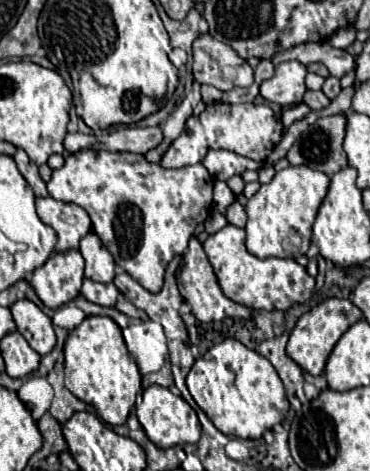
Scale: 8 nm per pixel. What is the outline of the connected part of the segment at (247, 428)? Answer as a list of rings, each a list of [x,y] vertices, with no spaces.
[[[233,338],[213,346],[195,360],[195,366],[187,374],[187,388],[197,406],[225,436],[261,438],[263,432],[279,424],[289,410],[283,382],[273,364]]]

